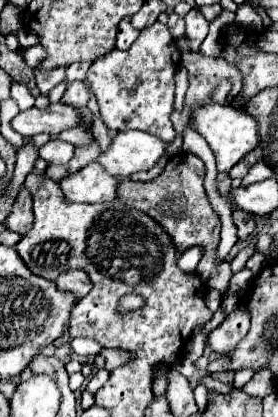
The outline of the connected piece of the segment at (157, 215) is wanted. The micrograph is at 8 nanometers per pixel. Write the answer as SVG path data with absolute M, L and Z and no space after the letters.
M180 151L180 155L172 155L169 158L164 171L156 179L146 181L146 183L132 181L132 179L120 181L116 197L124 205L130 205L130 207L150 215L154 221L158 221L162 225L162 229L166 229L166 233L170 233L170 239L174 241L174 245L178 245L180 255L194 245L204 247L206 255L198 263L198 275L202 277L202 281L208 287L214 287L216 291L220 291L220 295L224 295L228 291L232 271L230 271L228 261L220 263L218 267L214 265L216 263L216 247L220 243L220 217L214 213L214 209L210 207L210 201L206 197L204 173L206 173L206 169L204 169L202 159L198 159L192 153Z

